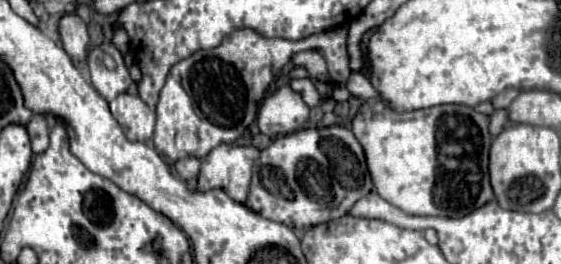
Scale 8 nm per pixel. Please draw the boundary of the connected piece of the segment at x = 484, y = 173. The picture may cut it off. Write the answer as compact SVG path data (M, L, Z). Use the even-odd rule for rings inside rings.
M364 102L352 118L352 132L364 148L366 164L378 194L412 216L446 216L462 218L486 202L494 200L488 180L488 150L490 150L490 118L462 104L442 104L416 112L398 114L386 102Z

